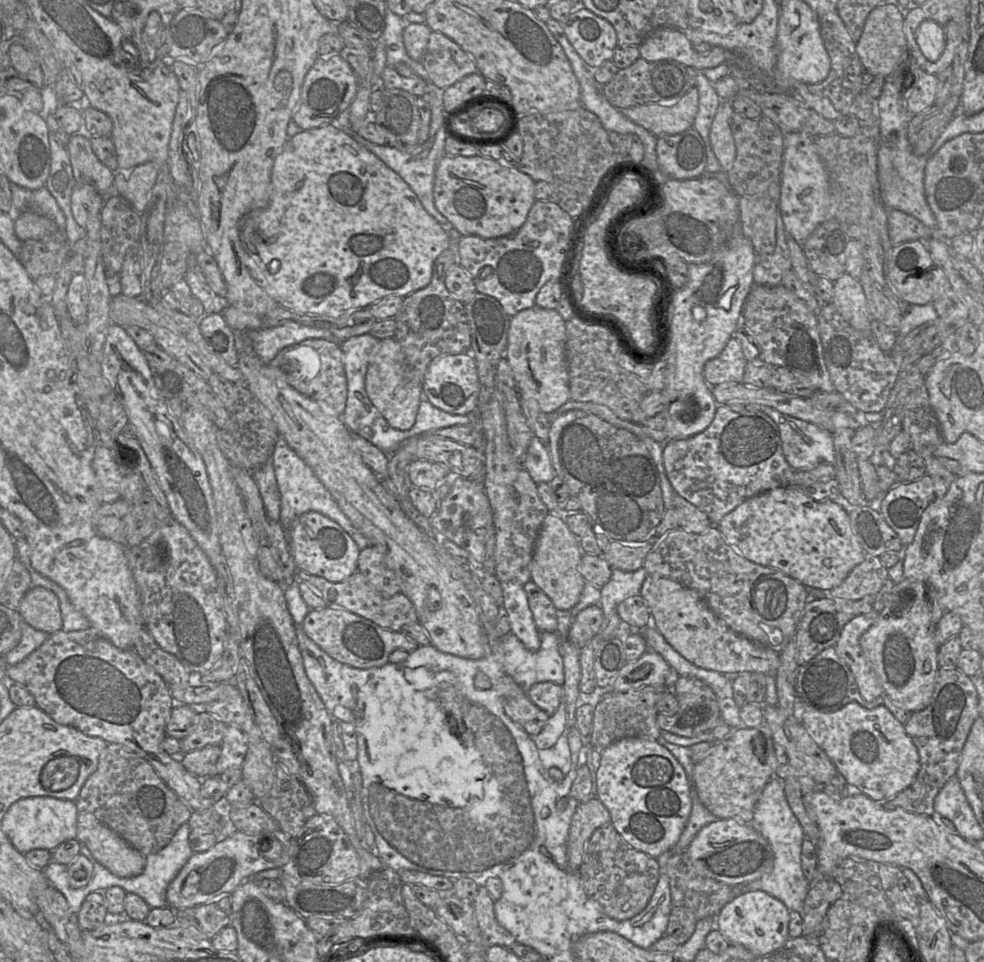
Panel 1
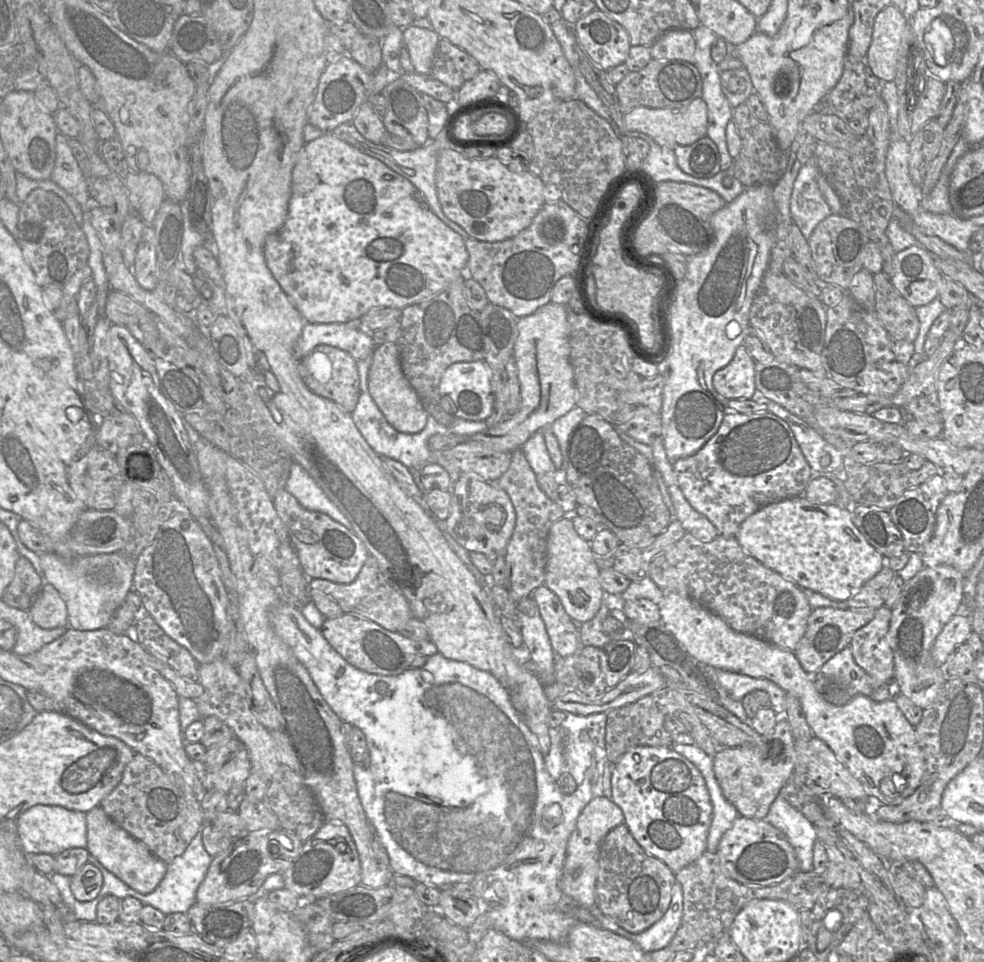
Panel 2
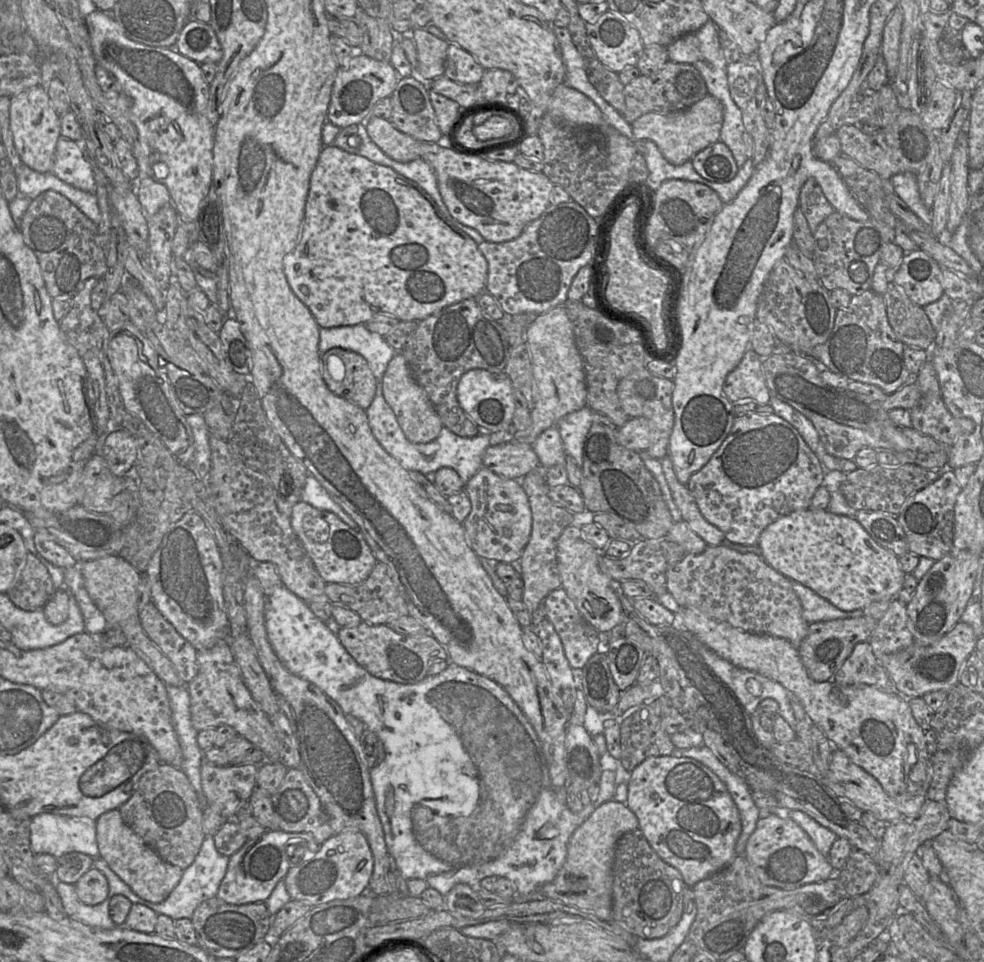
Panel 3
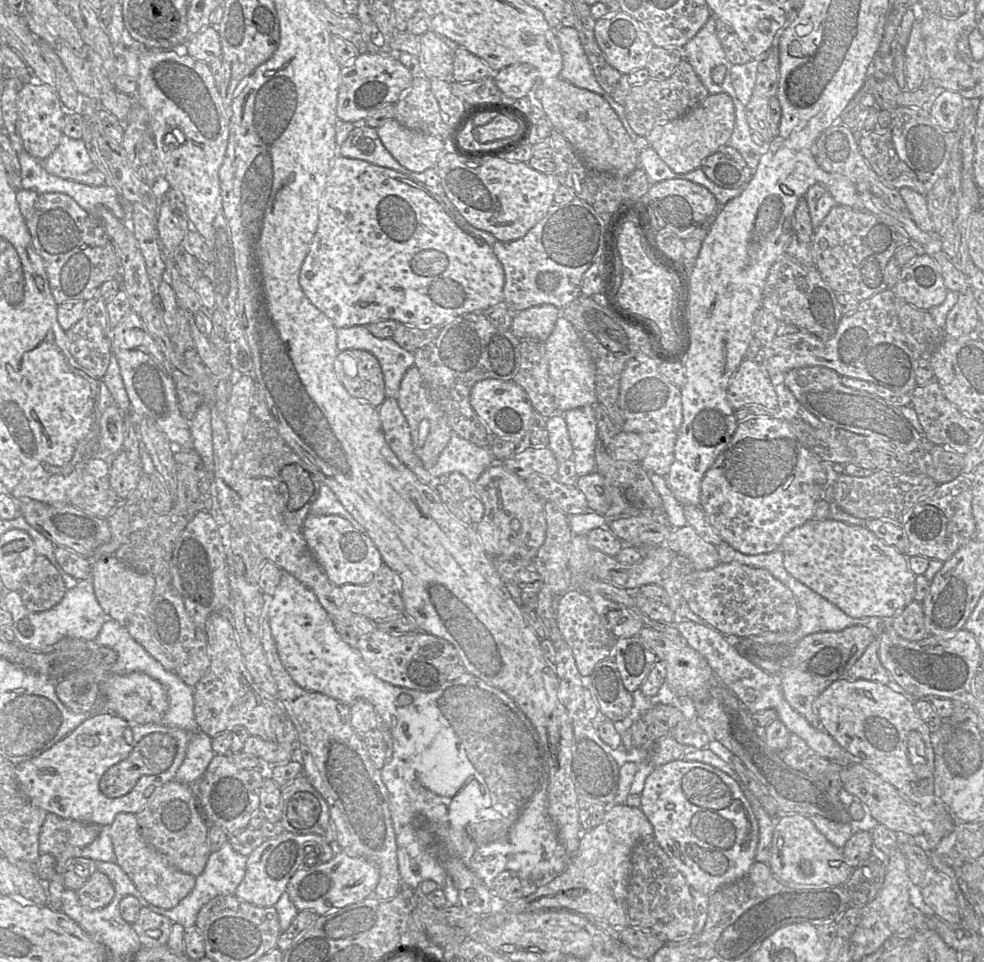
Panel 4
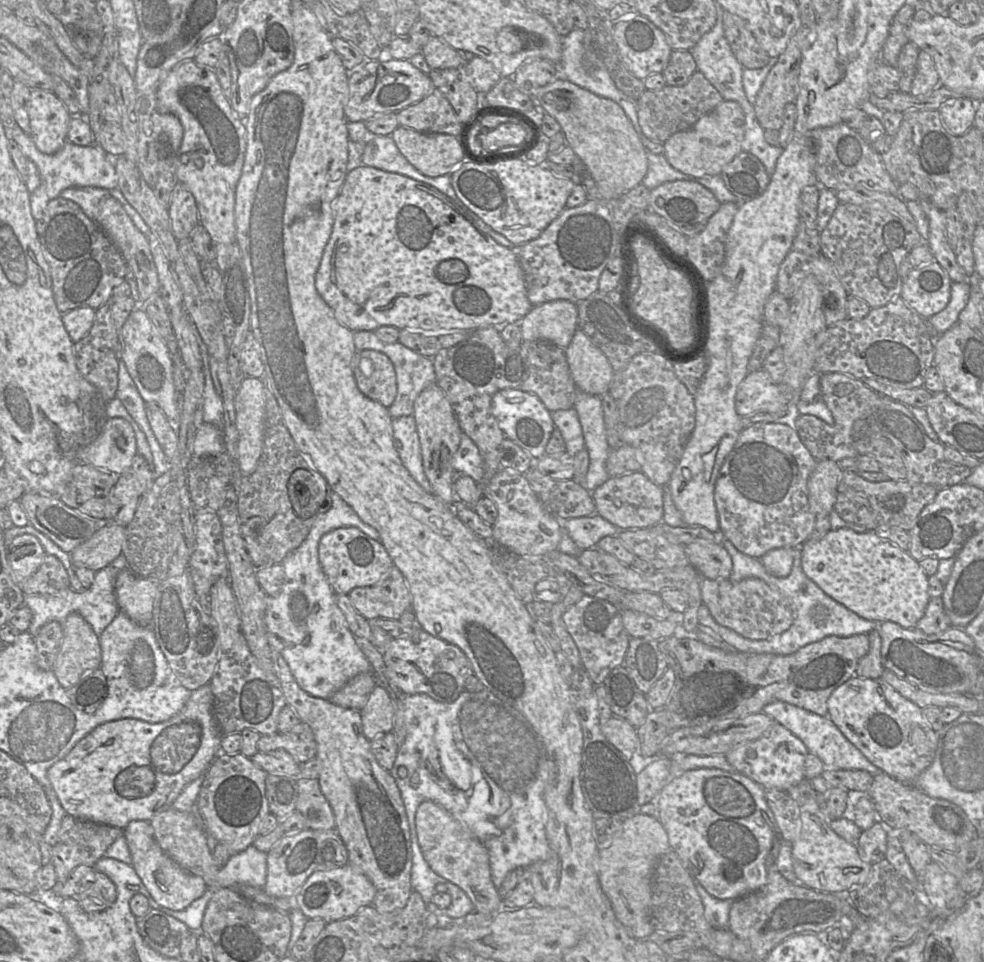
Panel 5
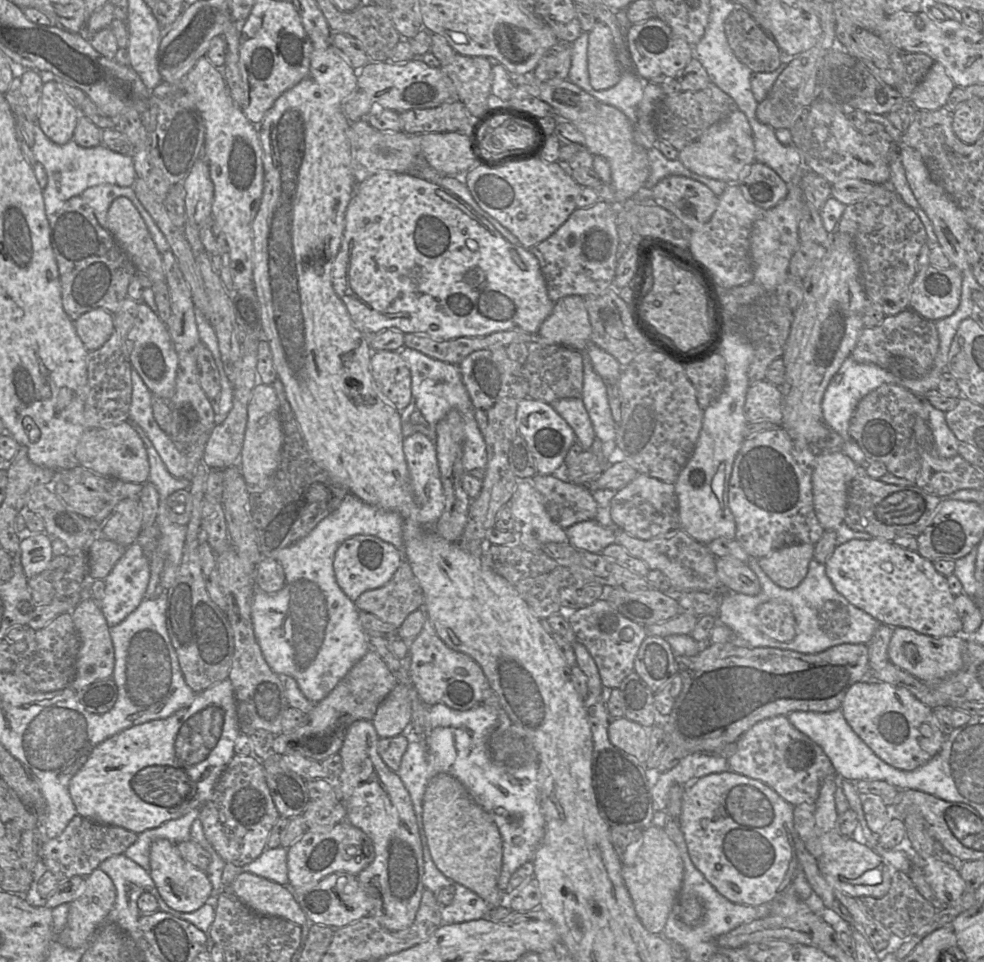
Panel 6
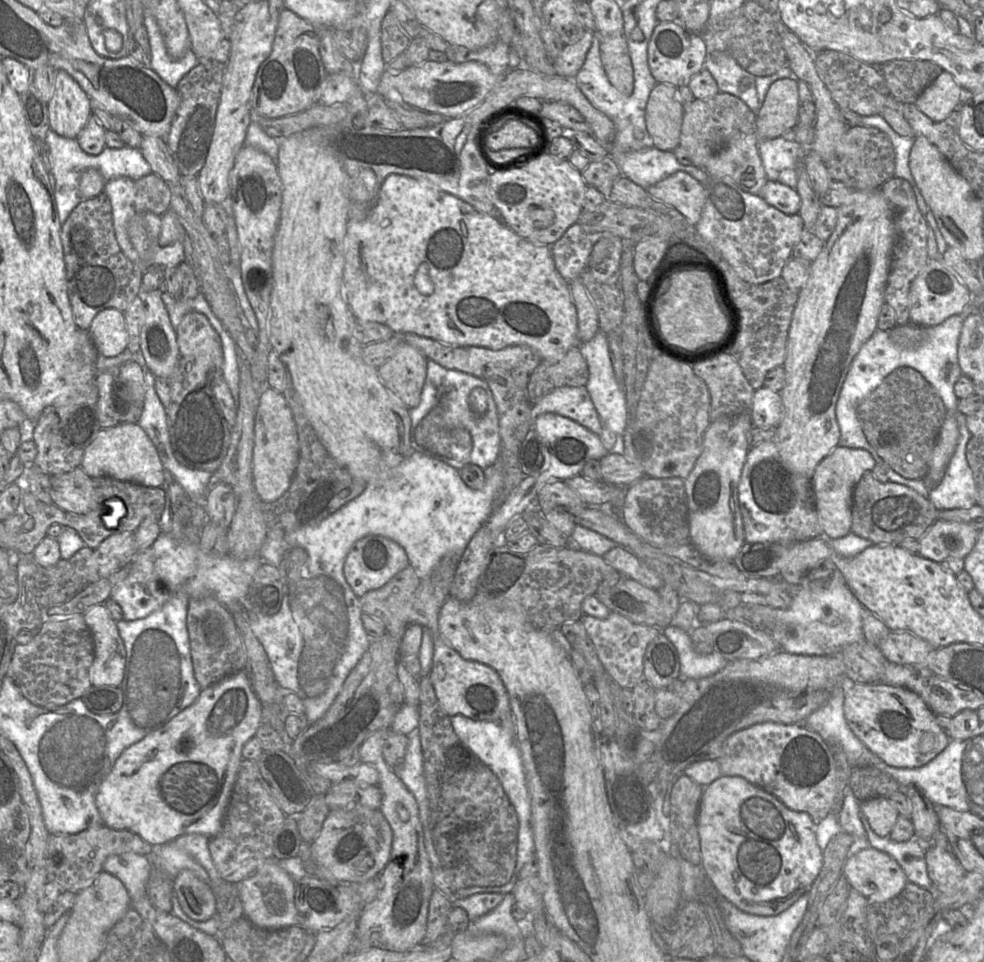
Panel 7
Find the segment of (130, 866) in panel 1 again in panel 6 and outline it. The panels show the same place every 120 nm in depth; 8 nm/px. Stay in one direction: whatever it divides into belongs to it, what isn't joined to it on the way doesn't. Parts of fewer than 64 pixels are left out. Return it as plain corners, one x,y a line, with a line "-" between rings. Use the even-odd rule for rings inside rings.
166,839
155,840
150,847
149,874
163,901
172,909
191,913
199,909
211,896
212,884
204,871
186,861
176,845

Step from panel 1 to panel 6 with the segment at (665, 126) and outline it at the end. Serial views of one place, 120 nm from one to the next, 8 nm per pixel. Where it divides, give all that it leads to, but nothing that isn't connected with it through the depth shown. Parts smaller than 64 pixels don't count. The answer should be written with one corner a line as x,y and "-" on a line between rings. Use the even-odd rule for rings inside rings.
737,110
708,128
693,143
679,151
678,160
692,172
726,183
739,183
756,161
754,139
746,115

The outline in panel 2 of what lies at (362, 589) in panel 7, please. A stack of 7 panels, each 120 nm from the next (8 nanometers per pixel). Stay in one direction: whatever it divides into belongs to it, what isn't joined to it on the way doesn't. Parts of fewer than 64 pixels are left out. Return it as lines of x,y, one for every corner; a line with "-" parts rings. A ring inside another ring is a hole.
286,489
278,491
272,499
295,549
301,569
309,579
325,579
340,584
349,584
356,579
369,554
352,531
324,513
303,508

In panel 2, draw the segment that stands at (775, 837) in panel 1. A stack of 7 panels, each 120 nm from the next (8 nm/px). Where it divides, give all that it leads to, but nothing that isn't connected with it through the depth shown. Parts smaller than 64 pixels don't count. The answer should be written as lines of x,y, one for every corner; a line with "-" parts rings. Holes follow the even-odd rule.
781,795
774,800
764,820
779,829
791,844
799,862
799,871
810,872
813,869
813,846
818,839
809,820

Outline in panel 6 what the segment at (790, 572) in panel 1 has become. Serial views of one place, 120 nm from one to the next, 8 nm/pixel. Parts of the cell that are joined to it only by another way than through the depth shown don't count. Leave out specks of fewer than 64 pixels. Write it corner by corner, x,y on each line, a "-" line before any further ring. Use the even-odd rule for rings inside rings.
878,538
852,539
835,547
825,563
825,572
840,595
880,624
892,628
905,627
933,637
962,635
963,624
946,577
935,569
933,562
922,557
917,551
910,551

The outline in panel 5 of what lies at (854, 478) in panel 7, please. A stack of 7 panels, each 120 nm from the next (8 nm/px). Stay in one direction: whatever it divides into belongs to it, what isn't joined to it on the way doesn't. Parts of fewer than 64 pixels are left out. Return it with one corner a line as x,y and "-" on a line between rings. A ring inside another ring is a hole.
818,460
808,479
808,503
815,516
829,516
834,510
843,470
836,461

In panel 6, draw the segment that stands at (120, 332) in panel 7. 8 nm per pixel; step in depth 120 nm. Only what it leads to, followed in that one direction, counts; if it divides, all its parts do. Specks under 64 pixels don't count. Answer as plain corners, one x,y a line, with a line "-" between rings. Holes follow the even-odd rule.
96,308
75,320
74,327
86,349
94,351
99,349
114,332
114,316
103,308

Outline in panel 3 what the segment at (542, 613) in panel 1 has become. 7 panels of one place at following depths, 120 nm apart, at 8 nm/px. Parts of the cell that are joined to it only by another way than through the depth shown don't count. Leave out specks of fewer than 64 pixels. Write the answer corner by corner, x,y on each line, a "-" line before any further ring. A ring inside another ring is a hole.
561,587
550,592
543,600
546,617
552,623
563,644
565,656
571,668
583,669
587,661
598,652
599,631
597,631
579,612
575,603

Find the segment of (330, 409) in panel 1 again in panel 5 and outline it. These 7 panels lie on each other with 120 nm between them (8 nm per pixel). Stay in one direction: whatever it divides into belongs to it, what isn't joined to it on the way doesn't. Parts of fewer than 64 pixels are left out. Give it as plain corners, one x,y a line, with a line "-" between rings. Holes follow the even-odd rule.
357,350
351,365
359,390
388,408
397,394
397,377
390,358
377,350

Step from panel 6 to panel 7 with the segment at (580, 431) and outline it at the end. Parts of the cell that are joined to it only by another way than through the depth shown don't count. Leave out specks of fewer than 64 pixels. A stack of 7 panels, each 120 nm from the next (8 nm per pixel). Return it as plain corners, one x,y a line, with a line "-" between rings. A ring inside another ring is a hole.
585,386
552,390
533,404
533,421
544,413
570,418
597,435
602,430
602,421

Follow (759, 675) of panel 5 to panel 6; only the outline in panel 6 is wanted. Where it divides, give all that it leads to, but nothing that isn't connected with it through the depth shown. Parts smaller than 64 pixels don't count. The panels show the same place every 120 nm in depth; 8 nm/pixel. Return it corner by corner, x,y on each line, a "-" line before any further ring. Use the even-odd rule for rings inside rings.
737,637
732,643
709,644
695,656
675,656
682,689
672,711
665,717
666,745
676,745
690,754
714,750
737,740
756,723
794,711
827,713
840,709
848,689
867,678
869,672
866,644
840,644
815,654
777,648
744,645

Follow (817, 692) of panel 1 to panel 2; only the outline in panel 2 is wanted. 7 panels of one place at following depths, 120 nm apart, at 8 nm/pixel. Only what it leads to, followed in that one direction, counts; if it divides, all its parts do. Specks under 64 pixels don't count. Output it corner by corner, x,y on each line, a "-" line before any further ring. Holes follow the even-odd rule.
850,647
835,654
812,676
818,693
836,706
847,704
857,695
878,702
892,699
890,684
872,687
871,677
855,662

